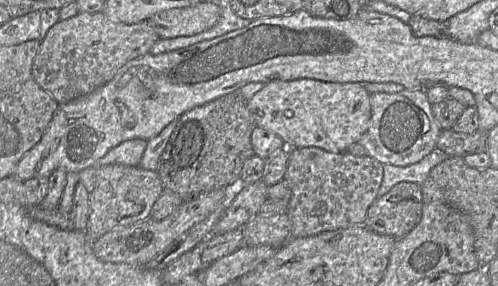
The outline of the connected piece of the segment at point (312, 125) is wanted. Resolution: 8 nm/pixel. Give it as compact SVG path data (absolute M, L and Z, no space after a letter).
M304 78L292 81L272 80L265 83L248 101L248 108L255 126L277 134L289 149L318 147L331 153L343 153L347 152L350 145L358 143L369 127L370 95L361 83L332 83Z

